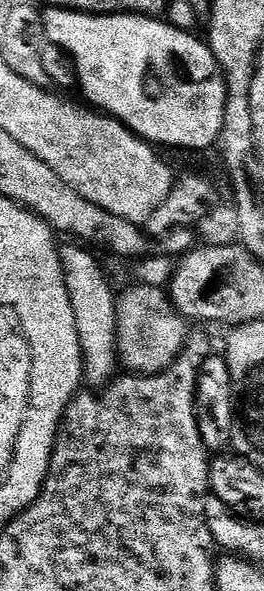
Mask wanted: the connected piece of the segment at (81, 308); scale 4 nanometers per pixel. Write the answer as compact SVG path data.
M80 245L72 246L76 247L68 247L64 251L63 281L68 300L72 303L72 312L76 318L80 354L84 356L84 379L87 382L104 385L117 374L118 344L116 342L114 294L112 295L107 281L104 280L103 269L91 255L93 252Z

